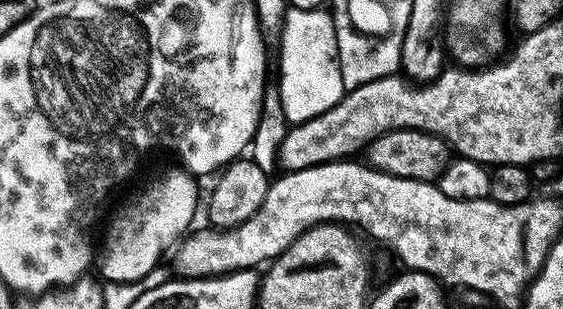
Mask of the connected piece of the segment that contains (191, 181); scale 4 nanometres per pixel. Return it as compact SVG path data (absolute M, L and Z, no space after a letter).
M174 166L171 172L158 176L147 188L142 188L114 217L106 228L106 241L100 244L100 255L96 268L102 271L103 281L111 280L114 284L134 284L137 280L146 280L153 268L163 263L162 255L169 253L191 231L190 223L194 220L194 211L198 208L199 181L181 167Z

